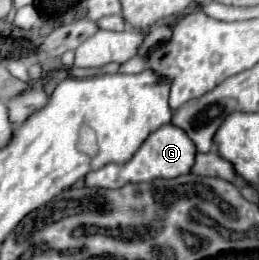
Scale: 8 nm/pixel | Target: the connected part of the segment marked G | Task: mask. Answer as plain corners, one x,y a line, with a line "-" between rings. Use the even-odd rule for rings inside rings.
164,124
162,128
154,130
148,134
140,150
132,156
130,162
126,164
104,164
98,170
92,170
86,176
86,186
96,186
96,188
122,188
130,182
150,182
156,178
178,178
182,174
188,174
190,168
194,166
194,156
196,156
196,146
186,138
184,130
178,130
174,124

